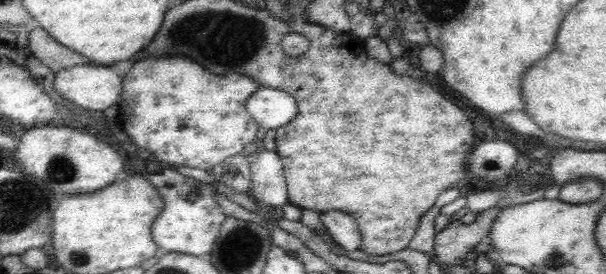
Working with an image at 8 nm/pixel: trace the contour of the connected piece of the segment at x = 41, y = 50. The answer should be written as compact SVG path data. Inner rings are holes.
M36 24L30 27L28 44L32 55L52 69L53 73L59 69L67 69L73 65L89 65L91 60L79 53L60 45L47 31Z

